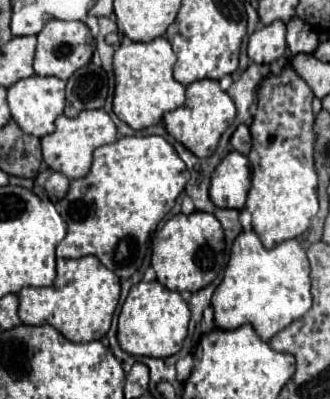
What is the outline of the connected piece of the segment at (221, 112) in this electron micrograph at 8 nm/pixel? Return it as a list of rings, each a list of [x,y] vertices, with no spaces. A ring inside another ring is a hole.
[[[197,80],[193,84],[187,86],[187,100],[183,106],[179,106],[177,110],[165,112],[163,122],[167,132],[181,142],[185,148],[189,148],[197,158],[209,158],[217,144],[221,134],[227,130],[227,126],[235,120],[235,104],[229,98],[227,92],[223,92],[219,88],[217,80]]]

